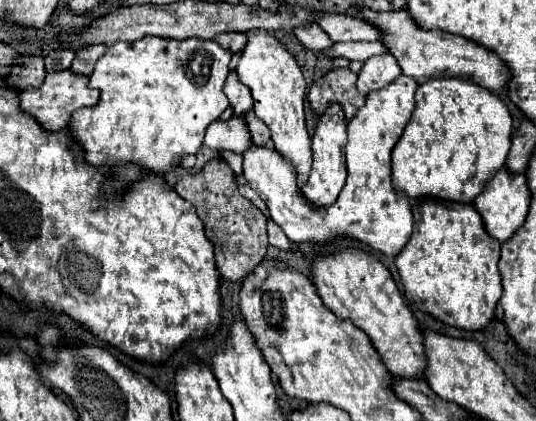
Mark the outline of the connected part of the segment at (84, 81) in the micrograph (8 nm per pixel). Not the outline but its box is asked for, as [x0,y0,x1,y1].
[19,69,99,133]

